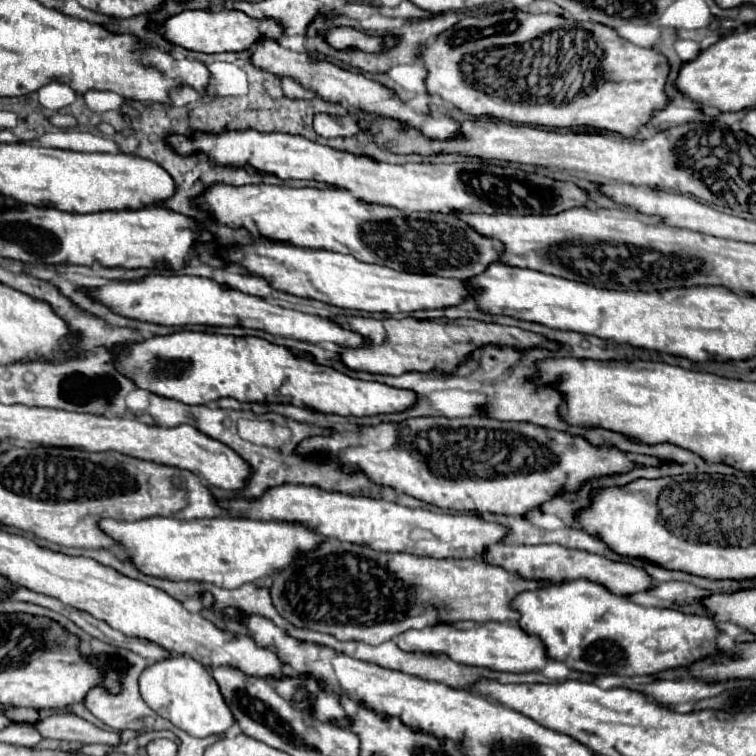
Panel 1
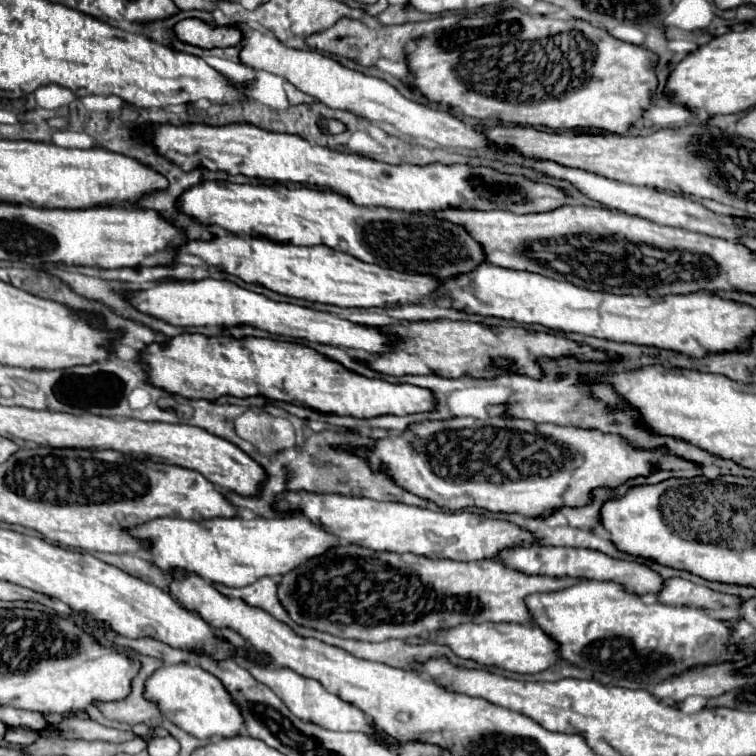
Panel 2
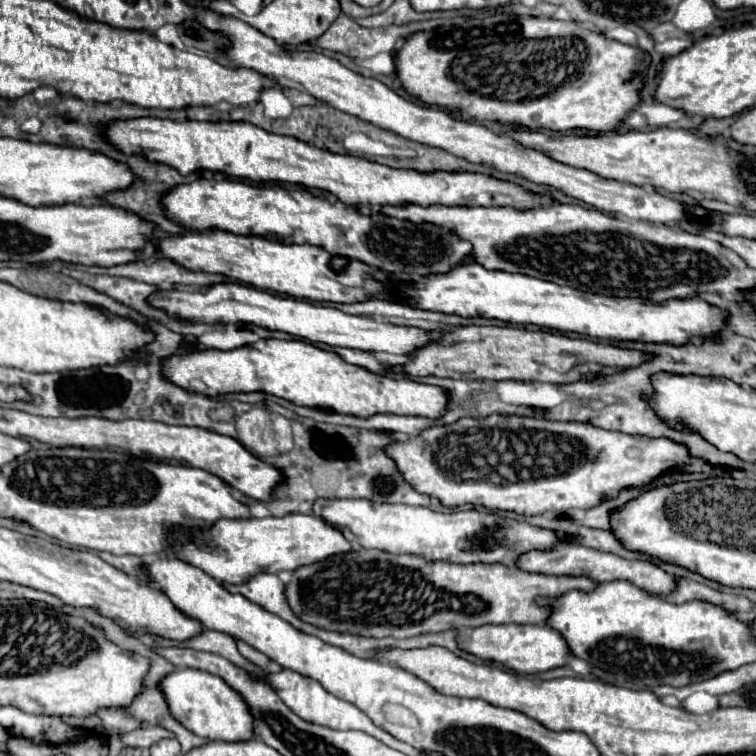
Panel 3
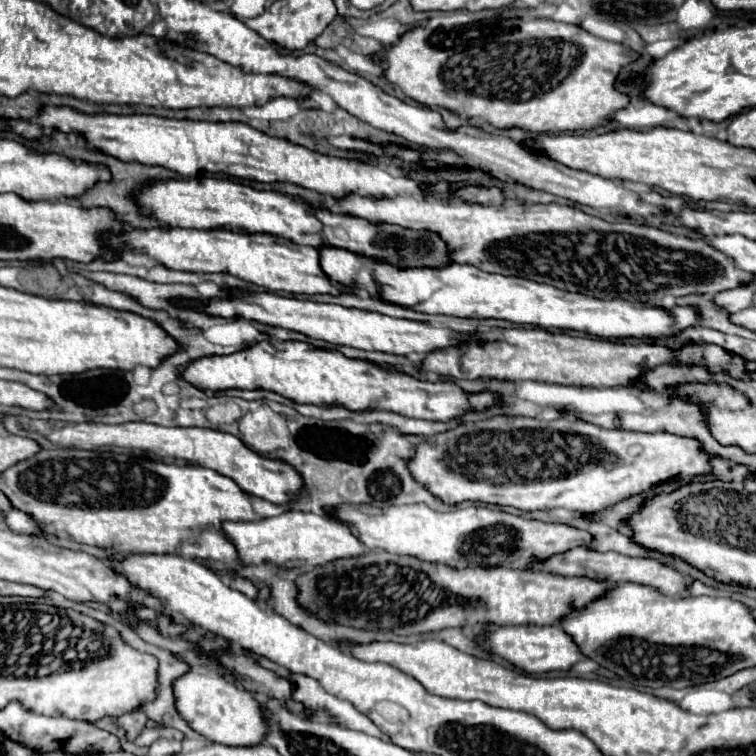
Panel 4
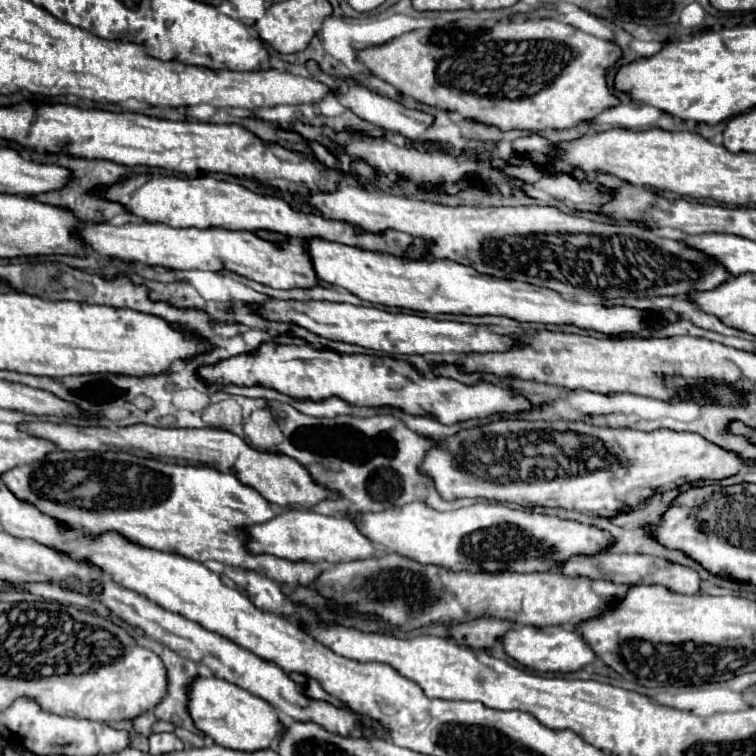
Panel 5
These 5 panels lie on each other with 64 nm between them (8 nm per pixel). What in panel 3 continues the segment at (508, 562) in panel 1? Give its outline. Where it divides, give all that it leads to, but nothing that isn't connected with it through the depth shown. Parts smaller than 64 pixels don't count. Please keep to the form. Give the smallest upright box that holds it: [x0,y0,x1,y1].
[518,544,676,596]

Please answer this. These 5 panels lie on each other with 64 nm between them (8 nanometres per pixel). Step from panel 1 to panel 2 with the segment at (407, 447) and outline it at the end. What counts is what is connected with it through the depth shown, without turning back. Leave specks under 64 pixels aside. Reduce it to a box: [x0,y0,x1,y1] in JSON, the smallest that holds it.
[366,416,668,516]

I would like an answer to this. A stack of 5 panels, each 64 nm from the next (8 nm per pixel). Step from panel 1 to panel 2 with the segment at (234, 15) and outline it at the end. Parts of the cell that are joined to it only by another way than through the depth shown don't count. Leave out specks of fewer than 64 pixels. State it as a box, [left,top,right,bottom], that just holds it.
[176,20,242,48]

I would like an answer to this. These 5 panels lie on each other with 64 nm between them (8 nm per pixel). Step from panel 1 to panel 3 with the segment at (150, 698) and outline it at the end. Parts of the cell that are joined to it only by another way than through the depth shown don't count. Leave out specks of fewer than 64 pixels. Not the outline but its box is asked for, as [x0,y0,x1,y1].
[162,668,254,742]

